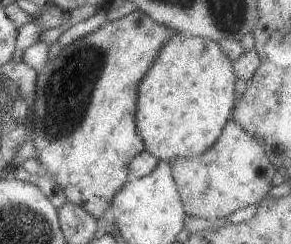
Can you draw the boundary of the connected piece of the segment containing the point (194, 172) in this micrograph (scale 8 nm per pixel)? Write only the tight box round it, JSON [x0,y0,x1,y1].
[169,117,275,225]

